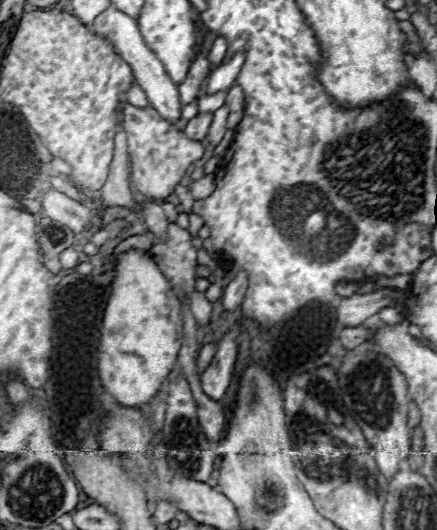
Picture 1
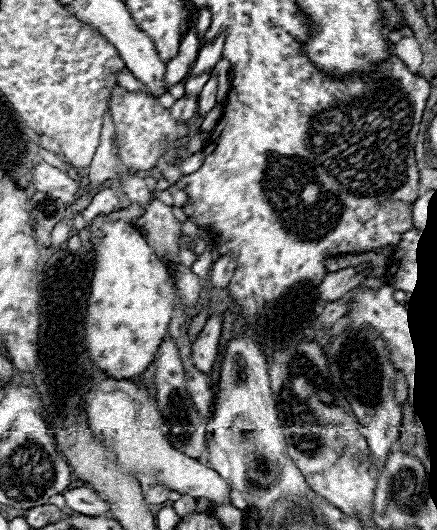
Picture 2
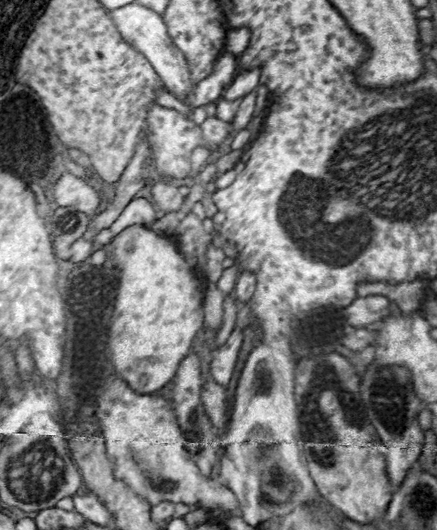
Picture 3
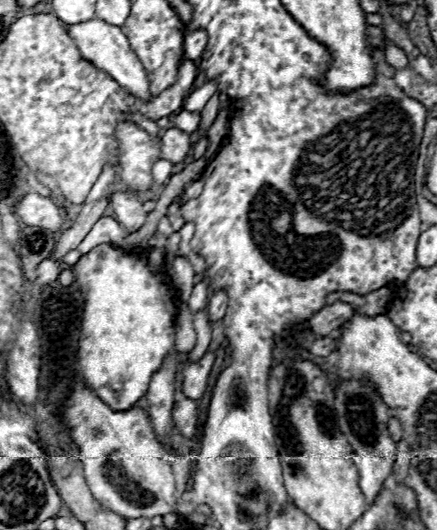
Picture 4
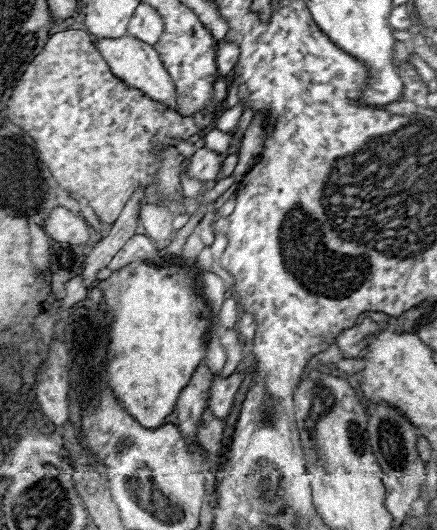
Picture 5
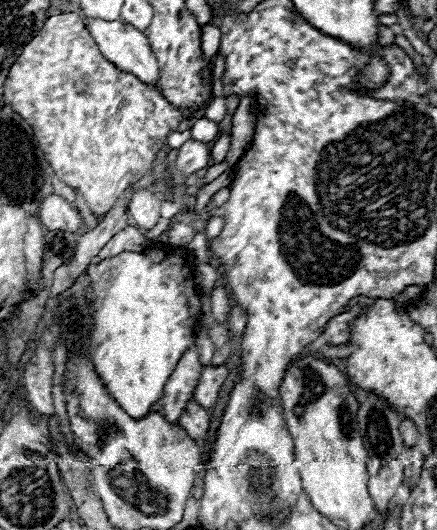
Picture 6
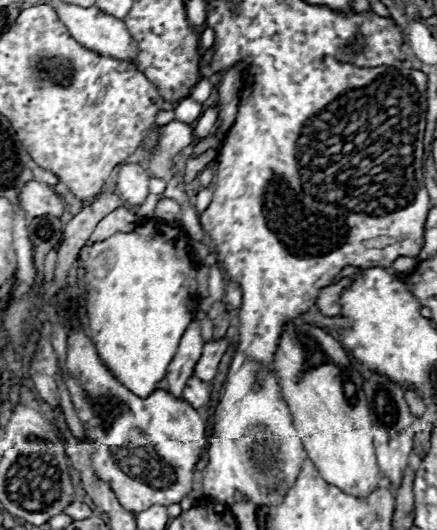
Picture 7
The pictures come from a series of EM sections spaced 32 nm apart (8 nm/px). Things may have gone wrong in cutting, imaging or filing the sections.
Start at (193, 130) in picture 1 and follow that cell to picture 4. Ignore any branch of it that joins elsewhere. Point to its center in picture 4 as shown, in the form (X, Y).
(176, 144)

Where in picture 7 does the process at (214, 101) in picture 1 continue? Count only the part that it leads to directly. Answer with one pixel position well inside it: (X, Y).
(187, 111)

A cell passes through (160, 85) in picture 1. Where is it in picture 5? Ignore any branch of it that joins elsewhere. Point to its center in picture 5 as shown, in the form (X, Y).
(138, 65)

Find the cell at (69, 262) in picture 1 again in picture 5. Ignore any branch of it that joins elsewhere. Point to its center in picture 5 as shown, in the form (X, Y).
(75, 292)

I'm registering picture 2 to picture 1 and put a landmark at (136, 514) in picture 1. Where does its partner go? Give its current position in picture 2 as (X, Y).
(133, 494)

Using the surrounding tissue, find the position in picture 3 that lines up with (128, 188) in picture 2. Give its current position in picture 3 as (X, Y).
(163, 199)

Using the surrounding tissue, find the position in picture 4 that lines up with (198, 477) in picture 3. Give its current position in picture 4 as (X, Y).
(175, 490)

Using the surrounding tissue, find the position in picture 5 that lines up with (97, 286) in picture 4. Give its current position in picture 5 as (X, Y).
(128, 303)

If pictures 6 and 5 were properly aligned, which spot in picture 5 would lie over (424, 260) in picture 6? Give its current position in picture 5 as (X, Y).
(433, 274)

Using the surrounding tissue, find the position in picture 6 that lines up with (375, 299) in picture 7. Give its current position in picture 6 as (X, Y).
(380, 326)

